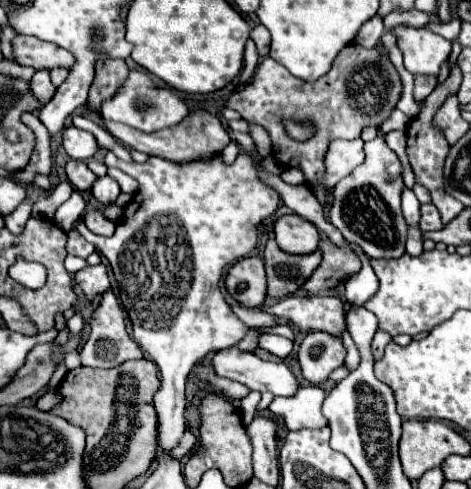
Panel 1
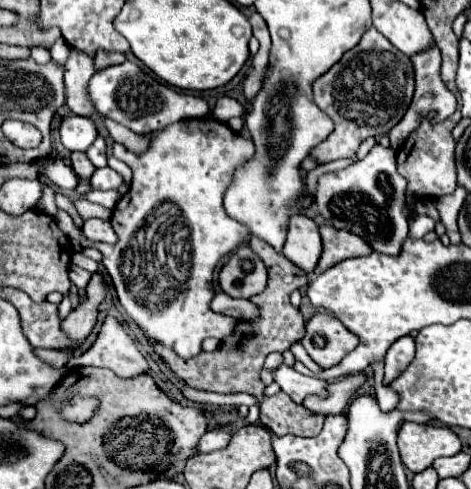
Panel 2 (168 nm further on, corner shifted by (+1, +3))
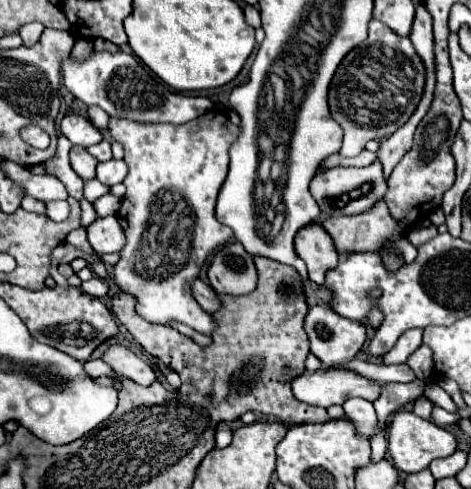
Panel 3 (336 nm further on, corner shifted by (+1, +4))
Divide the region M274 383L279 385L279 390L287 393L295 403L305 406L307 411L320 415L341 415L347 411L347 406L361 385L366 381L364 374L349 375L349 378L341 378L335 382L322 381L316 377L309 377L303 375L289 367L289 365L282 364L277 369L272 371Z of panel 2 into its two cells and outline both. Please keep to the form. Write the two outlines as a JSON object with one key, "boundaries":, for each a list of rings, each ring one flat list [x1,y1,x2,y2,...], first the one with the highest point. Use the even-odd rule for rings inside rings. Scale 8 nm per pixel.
{"boundaries":[[[280,365,272,371,272,376,279,390,287,393,298,404,303,403,307,395,324,395,326,392,327,381,303,375,289,365]],[[364,374,349,375,349,378,327,382,324,395,307,395,301,404,314,414,324,416,345,414,351,397,364,384,366,377]]]}

